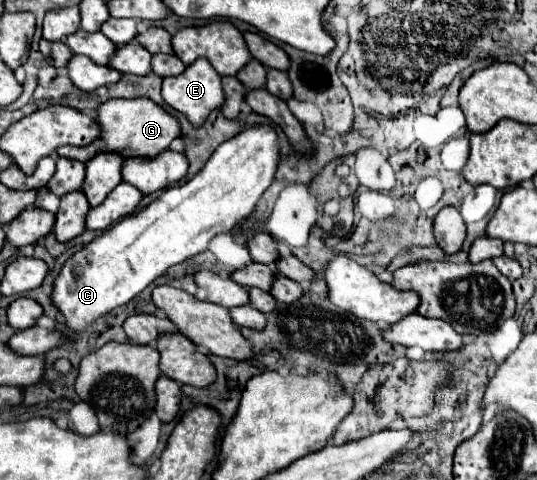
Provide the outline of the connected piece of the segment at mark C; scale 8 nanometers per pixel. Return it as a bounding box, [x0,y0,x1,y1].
[51,124,279,334]

